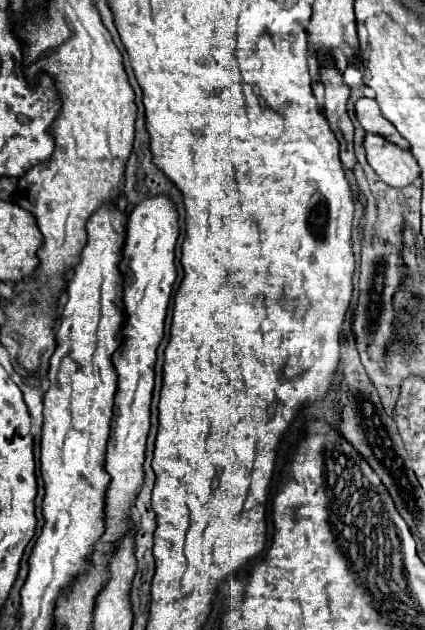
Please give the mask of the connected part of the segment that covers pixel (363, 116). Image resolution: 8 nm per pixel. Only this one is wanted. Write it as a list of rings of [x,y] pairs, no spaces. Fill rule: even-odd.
[[[359,99],[355,103],[355,115],[357,115],[357,121],[361,123],[361,127],[367,131],[367,133],[379,133],[381,137],[397,143],[399,147],[403,149],[409,149],[409,143],[399,135],[399,131],[381,115],[375,99]]]

